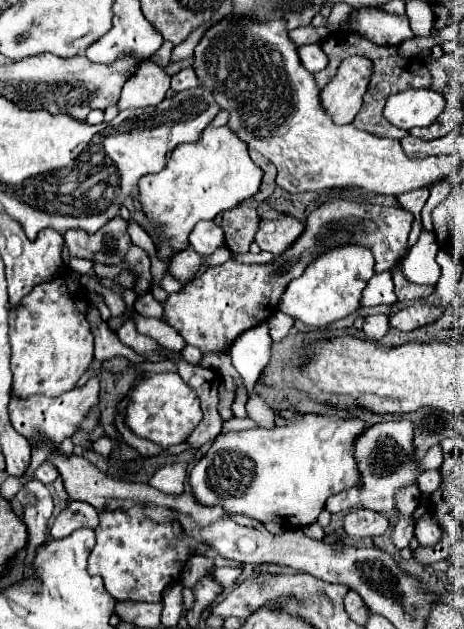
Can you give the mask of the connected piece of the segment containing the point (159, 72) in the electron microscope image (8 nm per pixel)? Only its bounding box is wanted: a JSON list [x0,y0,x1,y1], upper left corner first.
[117,61,171,111]

